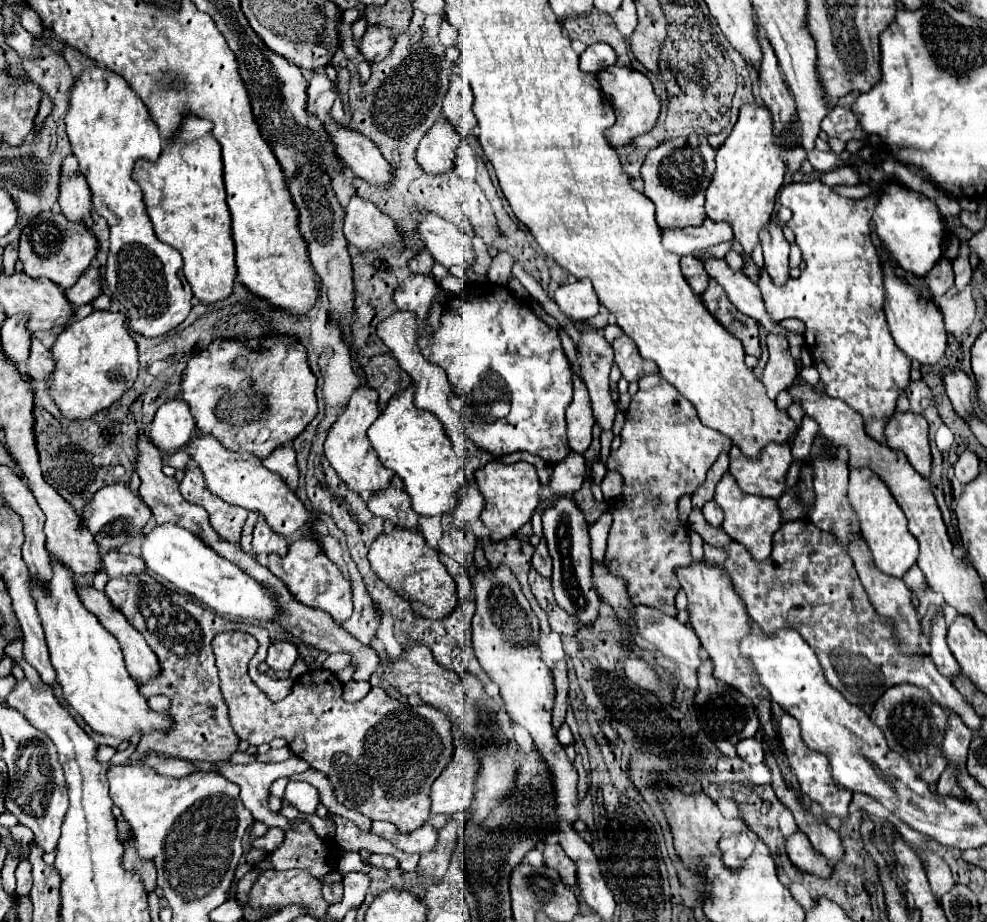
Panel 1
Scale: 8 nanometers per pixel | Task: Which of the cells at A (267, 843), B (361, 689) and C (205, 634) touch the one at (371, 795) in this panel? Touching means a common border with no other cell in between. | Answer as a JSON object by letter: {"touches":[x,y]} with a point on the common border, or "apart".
{"A":"apart","B":{"touches":[355,701]},"C":{"touches":[247,673]}}

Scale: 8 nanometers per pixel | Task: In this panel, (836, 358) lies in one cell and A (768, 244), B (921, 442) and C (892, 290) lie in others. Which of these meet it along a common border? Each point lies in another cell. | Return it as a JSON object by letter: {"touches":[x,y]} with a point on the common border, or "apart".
{"A":{"touches":[772,281]},"B":{"touches":[885,427]},"C":{"touches":[886,318]}}

